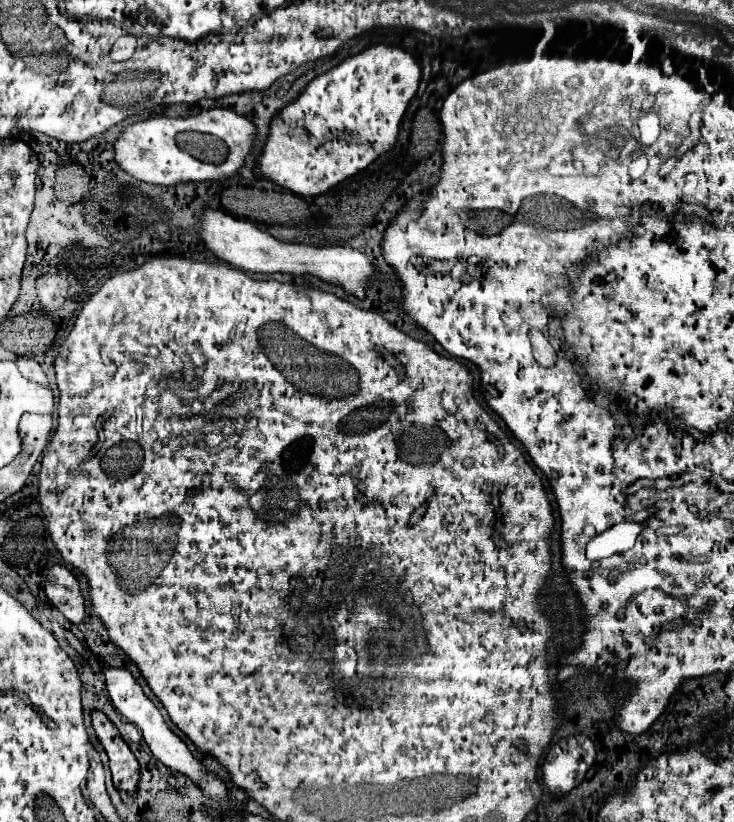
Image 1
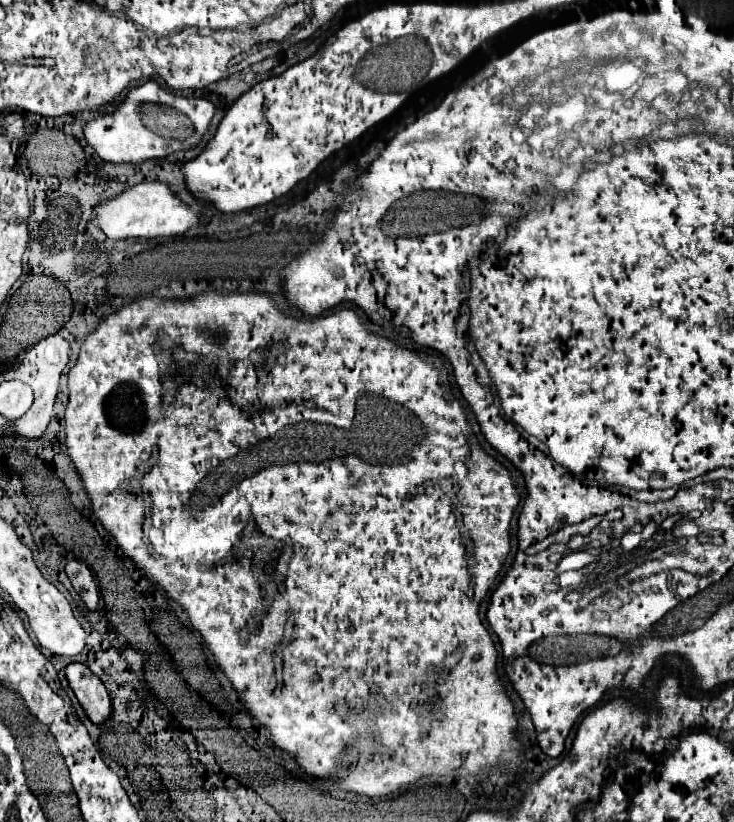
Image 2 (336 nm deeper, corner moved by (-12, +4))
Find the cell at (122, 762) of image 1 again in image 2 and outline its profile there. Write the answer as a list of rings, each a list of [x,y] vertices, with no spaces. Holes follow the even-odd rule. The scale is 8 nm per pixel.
[[[71,662],[65,668],[65,676],[91,722],[105,722],[111,716],[111,698],[103,682],[81,662]]]

